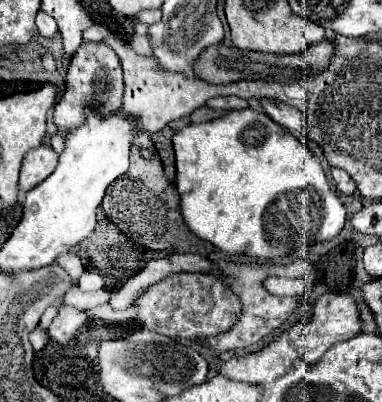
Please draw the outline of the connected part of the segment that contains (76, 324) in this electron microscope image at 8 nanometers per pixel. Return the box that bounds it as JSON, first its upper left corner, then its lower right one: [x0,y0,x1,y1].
[48,306,88,344]

